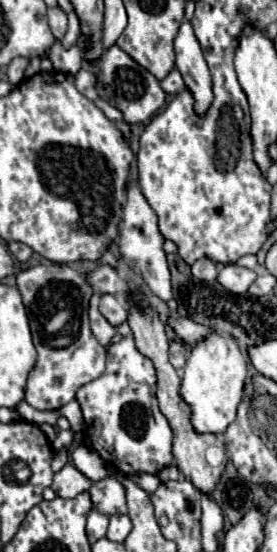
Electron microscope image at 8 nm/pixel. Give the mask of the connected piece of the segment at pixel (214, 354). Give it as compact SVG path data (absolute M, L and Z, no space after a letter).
M213 331L205 341L197 343L191 349L179 395L189 405L189 419L197 433L221 435L227 431L229 423L233 423L233 419L237 417L237 407L243 399L245 377L245 355L239 351L239 345L233 337L225 337Z

